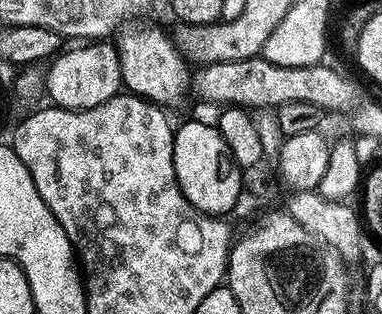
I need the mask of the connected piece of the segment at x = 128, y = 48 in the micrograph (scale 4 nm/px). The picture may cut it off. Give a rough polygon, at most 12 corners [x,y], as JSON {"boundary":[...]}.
{"boundary":[[156,25],[121,30],[122,84],[173,111],[192,69]]}

